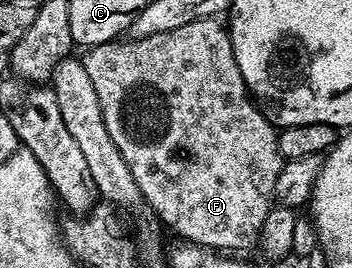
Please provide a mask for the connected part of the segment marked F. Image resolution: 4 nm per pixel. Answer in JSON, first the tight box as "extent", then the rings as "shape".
{"extent":[82,18,286,252],"shape":[[[220,18],[194,20],[194,24],[186,24],[182,28],[174,28],[174,32],[158,32],[158,36],[117,40],[98,44],[83,55],[82,61],[86,73],[94,83],[94,92],[98,92],[98,104],[102,104],[102,120],[106,120],[106,129],[114,139],[118,152],[122,152],[122,160],[130,164],[130,172],[134,172],[134,180],[138,180],[138,188],[142,196],[150,204],[157,219],[168,229],[172,228],[180,234],[183,241],[191,245],[204,246],[218,252],[244,252],[250,246],[255,247],[259,241],[262,224],[265,223],[268,210],[274,206],[276,181],[286,159],[280,154],[277,127],[264,115],[263,110],[248,93],[248,86],[242,80],[242,72],[238,68],[238,60],[234,60],[234,48],[230,44],[227,25]]]}

